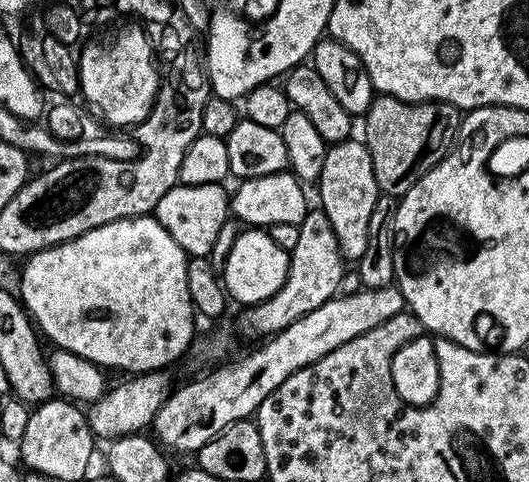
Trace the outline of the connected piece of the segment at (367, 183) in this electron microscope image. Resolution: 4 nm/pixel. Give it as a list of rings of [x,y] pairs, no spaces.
[[[353,137],[329,146],[326,162],[322,164],[318,186],[320,186],[319,206],[326,213],[326,217],[330,217],[330,225],[334,225],[334,237],[338,237],[341,253],[345,260],[359,261],[362,253],[366,253],[366,241],[370,233],[370,213],[374,213],[376,200],[382,194],[374,181],[374,169],[368,148],[359,138]]]

